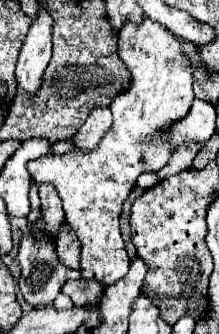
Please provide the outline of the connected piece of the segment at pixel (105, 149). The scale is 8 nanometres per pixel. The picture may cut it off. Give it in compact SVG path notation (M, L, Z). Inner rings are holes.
M147 17L137 27L127 23L119 31L117 53L131 73L131 85L129 89L119 91L109 105L113 125L101 139L99 147L89 153L71 149L65 155L45 155L27 163L27 171L35 185L41 187L43 183L51 183L63 201L69 229L81 239L82 278L95 279L103 285L119 281L129 269L129 257L119 229L123 201L145 169L161 169L171 157L169 143L145 145L139 141L187 115L195 97L191 63L187 57L183 57L179 41L173 37L173 33L159 23Z

